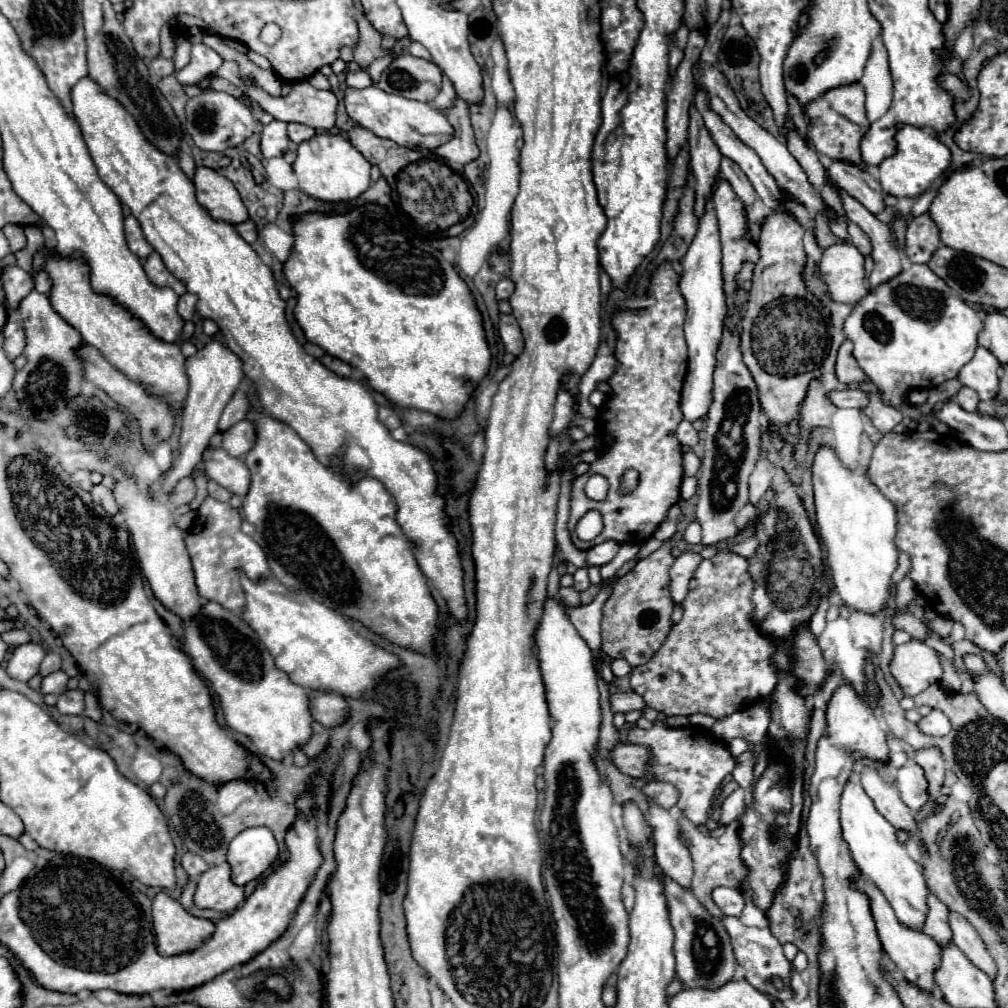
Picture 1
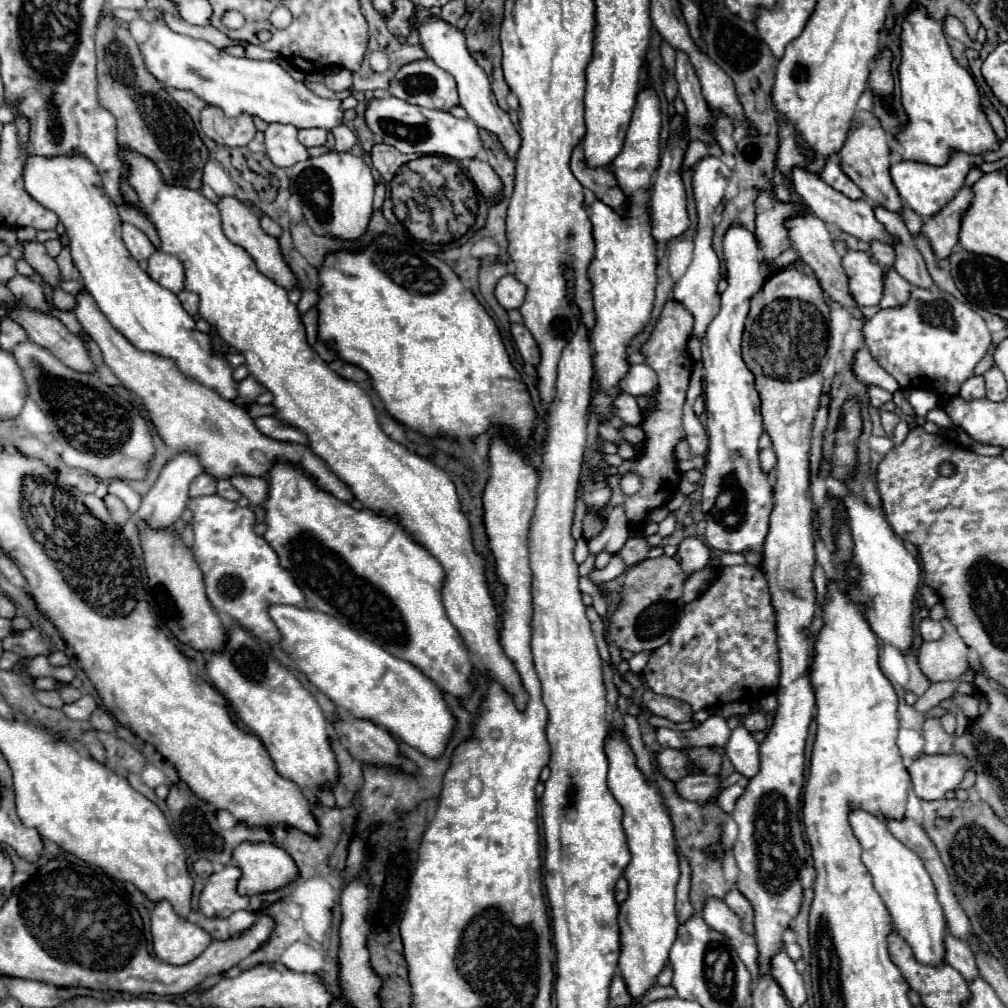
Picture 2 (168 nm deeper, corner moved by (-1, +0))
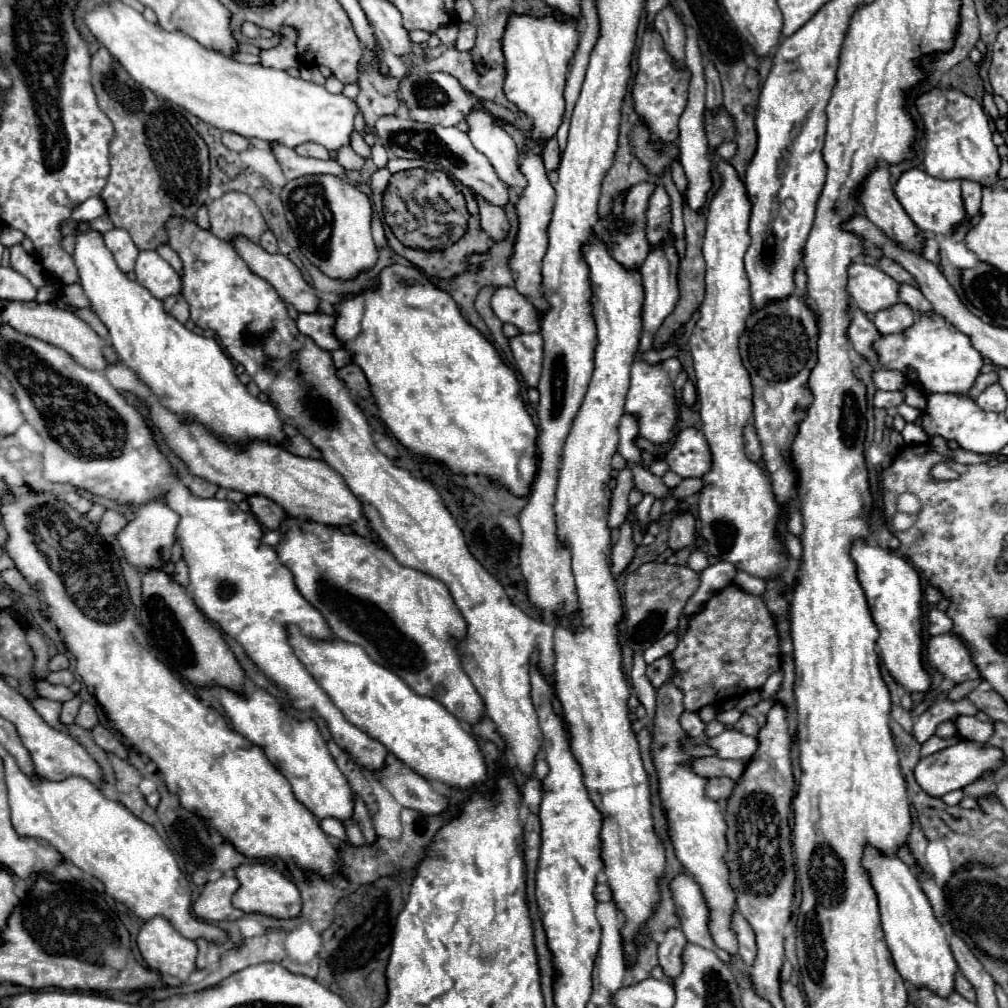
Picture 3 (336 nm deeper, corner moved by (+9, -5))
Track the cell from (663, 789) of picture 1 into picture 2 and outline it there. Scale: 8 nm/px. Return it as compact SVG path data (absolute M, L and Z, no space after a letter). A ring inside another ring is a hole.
M687 775L681 781L675 783L679 795L685 799L699 799L699 801L709 801L713 795L721 791L721 777L719 775Z

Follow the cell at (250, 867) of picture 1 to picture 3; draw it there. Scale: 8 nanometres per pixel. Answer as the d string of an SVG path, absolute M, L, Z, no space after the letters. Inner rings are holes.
M253 862L253 864L241 864L235 870L235 876L239 880L239 890L233 894L233 906L243 910L243 912L257 912L257 914L267 914L275 918L293 918L299 916L301 912L301 896L289 878L285 878L279 870L271 868L269 864L263 862Z

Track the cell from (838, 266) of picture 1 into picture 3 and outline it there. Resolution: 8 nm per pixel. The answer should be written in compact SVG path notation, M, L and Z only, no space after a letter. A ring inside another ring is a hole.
M853 262L849 266L847 292L851 296L851 302L865 314L875 314L877 310L889 308L899 302L897 290L899 284L879 268L869 266L865 262Z

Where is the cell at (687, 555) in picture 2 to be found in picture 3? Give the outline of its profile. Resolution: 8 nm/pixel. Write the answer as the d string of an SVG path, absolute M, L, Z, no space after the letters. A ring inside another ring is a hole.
M677 512L669 528L669 550L679 552L691 544L695 544L695 518L689 512Z

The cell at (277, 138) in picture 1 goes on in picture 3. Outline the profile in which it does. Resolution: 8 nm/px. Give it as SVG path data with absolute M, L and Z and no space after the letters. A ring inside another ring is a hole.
M271 144L271 152L279 162L279 168L287 180L305 176L305 174L335 174L343 176L343 168L335 160L317 160L303 158L293 148L285 148L283 144Z

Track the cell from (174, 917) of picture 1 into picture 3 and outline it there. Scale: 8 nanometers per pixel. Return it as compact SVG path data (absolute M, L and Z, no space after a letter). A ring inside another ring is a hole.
M155 916L151 920L147 920L141 926L141 932L137 936L137 946L139 952L143 956L143 960L147 962L147 966L163 976L175 976L181 982L187 982L187 978L191 976L191 972L197 968L195 966L195 958L197 958L197 944L185 936L181 936L171 924L169 920L165 920L163 916Z

